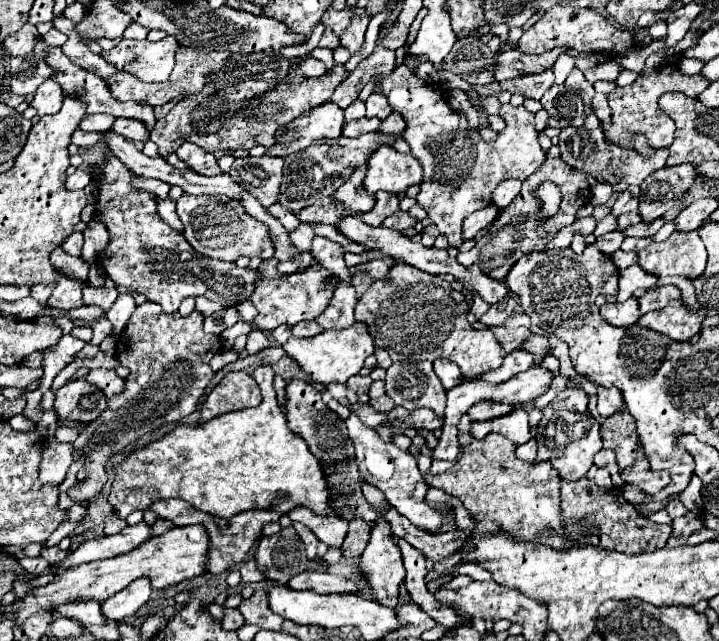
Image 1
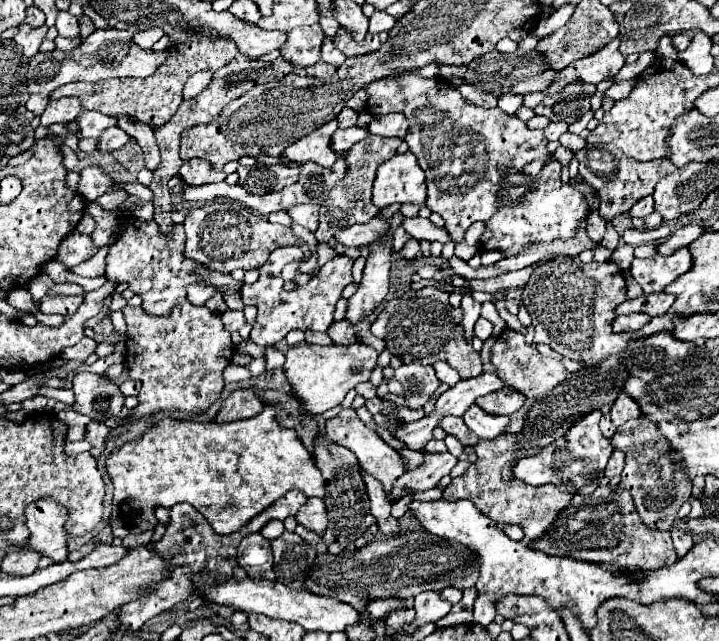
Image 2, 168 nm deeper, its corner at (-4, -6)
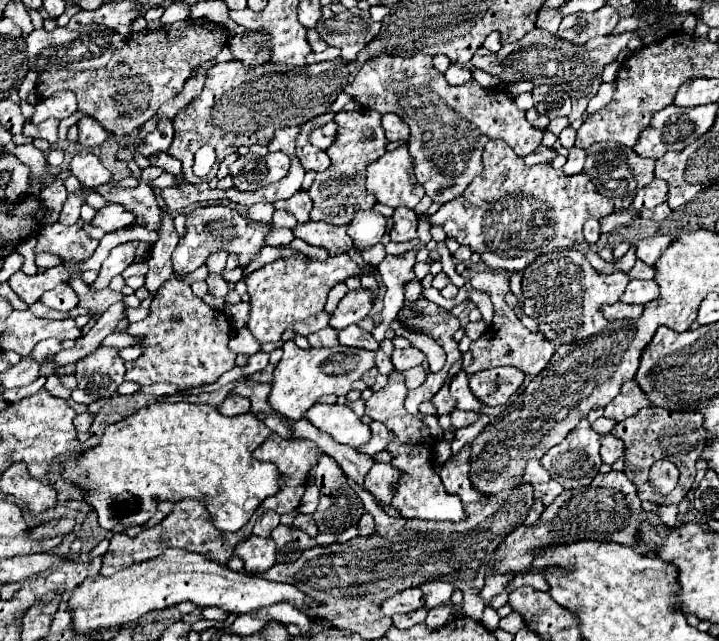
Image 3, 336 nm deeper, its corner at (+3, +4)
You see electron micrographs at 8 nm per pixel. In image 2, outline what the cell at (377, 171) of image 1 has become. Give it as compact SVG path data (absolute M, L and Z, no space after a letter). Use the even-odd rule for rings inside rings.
M408 151L404 155L394 155L384 161L374 179L372 203L380 209L392 203L416 203L424 205L426 199L426 181L424 171L418 167L418 161Z

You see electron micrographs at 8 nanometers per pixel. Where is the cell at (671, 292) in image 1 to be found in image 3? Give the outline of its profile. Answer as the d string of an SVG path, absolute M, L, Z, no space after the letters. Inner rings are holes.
M629 281L625 293L621 295L621 301L631 305L645 305L653 301L657 295L659 287L655 285L655 281Z

